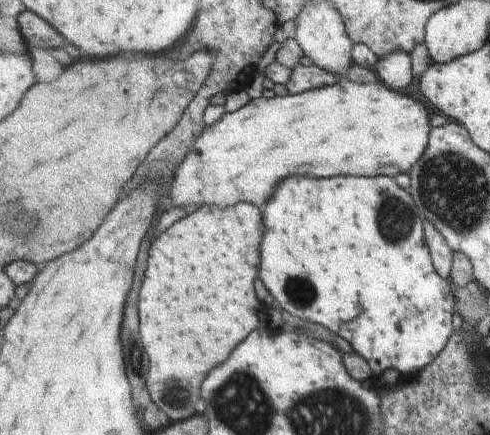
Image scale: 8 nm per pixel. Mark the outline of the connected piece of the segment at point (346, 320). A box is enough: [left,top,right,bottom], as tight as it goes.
[259,176,456,378]

